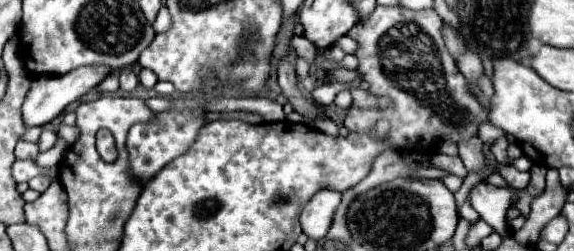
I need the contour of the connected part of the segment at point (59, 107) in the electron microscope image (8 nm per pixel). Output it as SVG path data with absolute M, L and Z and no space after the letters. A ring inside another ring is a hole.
M88 65L88 67L80 67L76 71L70 71L68 75L36 75L32 81L32 87L26 95L26 101L22 105L22 115L24 115L24 123L26 127L42 127L46 123L50 123L54 117L58 117L66 105L78 101L82 95L86 95L88 91L96 89L98 83L102 79L106 79L112 73L112 69L108 65Z

